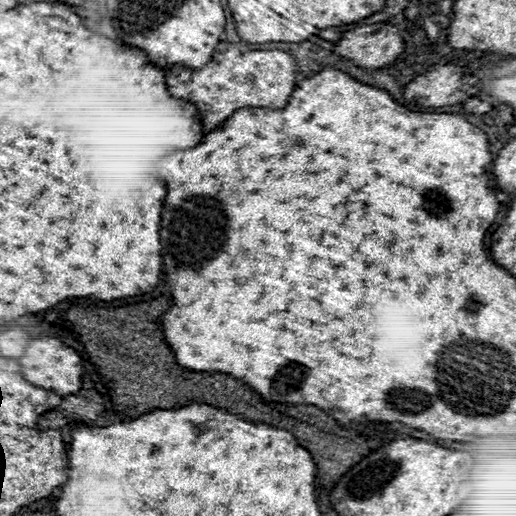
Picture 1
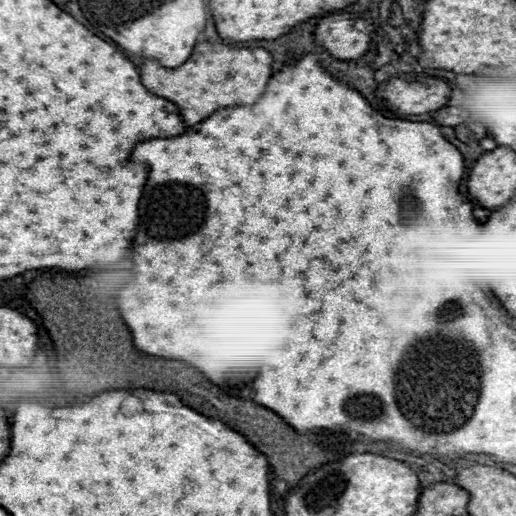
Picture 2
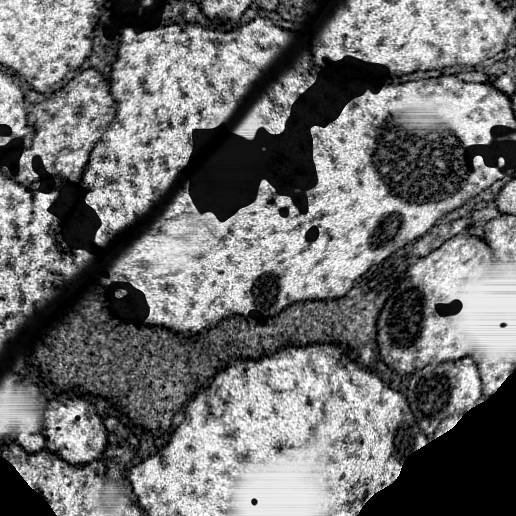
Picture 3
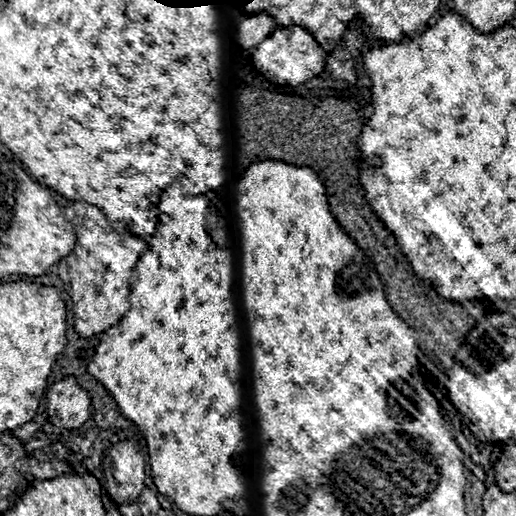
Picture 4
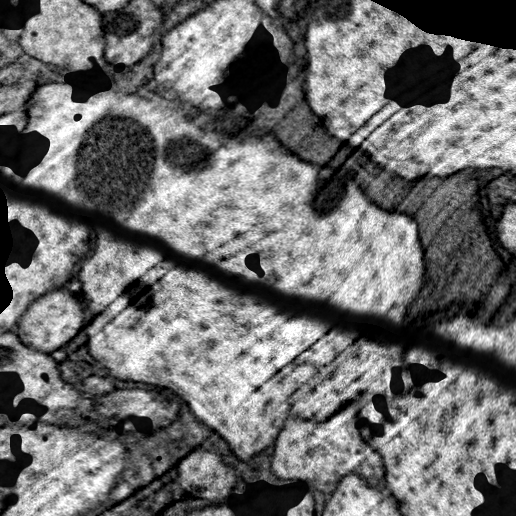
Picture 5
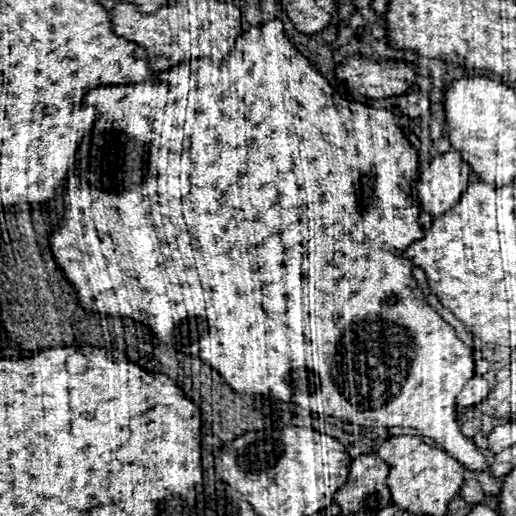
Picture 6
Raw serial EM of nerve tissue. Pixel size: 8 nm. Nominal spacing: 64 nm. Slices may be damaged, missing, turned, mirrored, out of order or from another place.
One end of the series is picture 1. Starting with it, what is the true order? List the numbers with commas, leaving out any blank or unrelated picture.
1, 5, 4, 2, 6, 3

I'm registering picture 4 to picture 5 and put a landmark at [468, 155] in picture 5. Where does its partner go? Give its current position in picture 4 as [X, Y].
[390, 112]

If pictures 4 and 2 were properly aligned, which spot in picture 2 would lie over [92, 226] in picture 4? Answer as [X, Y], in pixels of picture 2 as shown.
[167, 84]

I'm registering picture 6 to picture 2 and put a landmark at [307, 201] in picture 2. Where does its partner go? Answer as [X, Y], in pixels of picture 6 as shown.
[265, 178]

